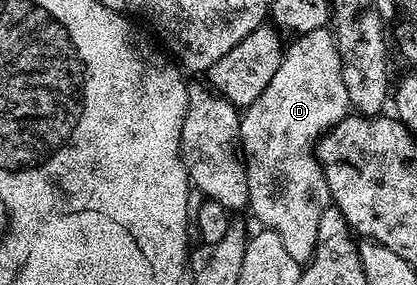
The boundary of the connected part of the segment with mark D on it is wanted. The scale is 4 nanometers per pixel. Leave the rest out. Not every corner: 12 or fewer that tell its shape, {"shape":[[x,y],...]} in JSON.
{"shape":[[333,33],[297,35],[241,111],[249,213],[314,255],[318,141],[351,104]]}

